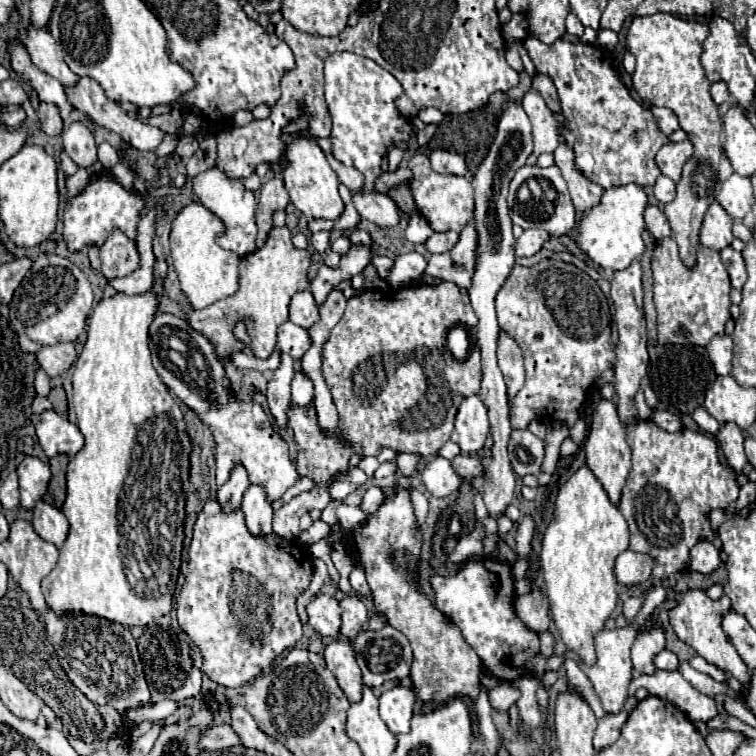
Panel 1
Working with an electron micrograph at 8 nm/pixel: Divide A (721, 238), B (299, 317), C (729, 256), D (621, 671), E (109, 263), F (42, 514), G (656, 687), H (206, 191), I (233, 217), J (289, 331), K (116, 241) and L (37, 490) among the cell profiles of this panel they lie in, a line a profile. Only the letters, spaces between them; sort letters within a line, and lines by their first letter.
A
B
C
D
E K
F
G
H I
J
L

